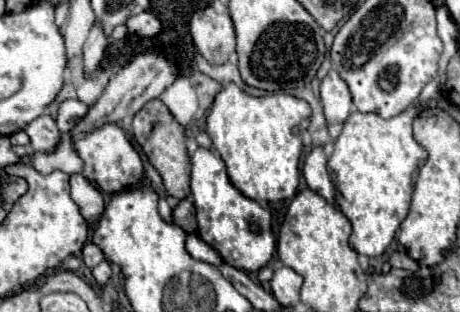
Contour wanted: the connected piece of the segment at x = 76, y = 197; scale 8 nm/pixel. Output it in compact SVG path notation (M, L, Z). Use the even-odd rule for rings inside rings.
M72 174L70 186L72 186L72 200L78 204L86 222L92 224L94 220L98 220L100 214L104 212L102 192L96 186L92 186L82 174Z

